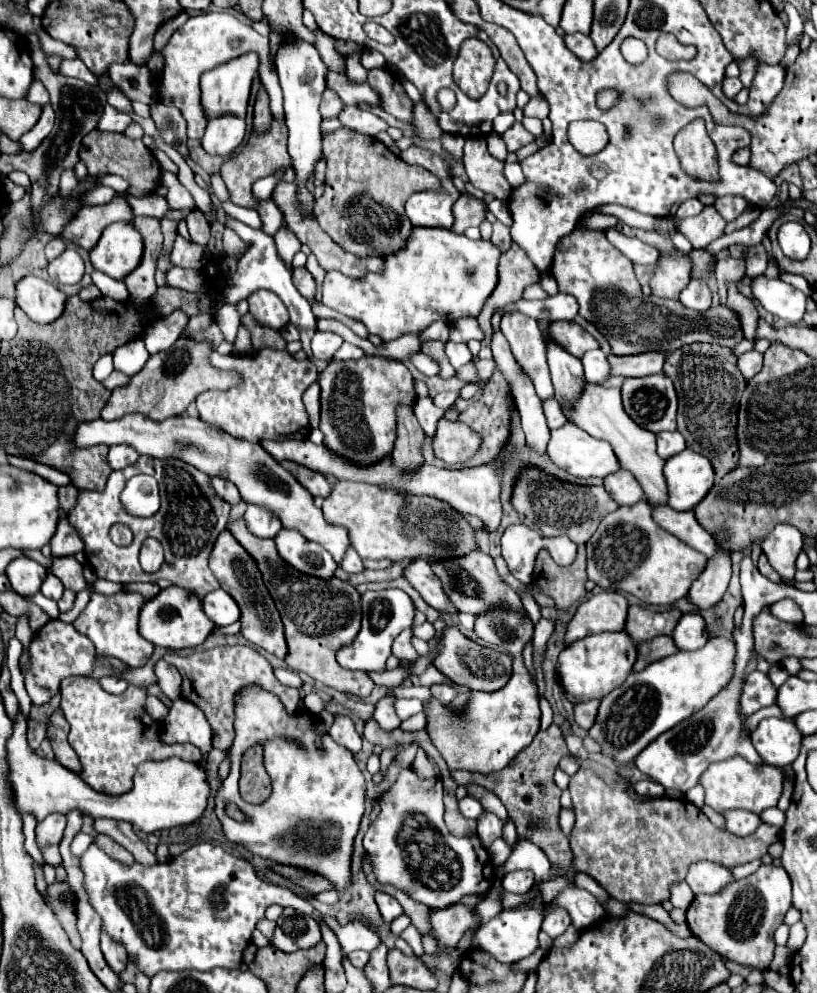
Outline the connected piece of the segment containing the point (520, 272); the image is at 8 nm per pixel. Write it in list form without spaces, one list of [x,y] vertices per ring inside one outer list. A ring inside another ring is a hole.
[[[513,243],[511,249],[501,255],[501,261],[499,261],[499,283],[497,283],[493,295],[489,297],[489,301],[485,303],[485,307],[481,311],[481,317],[479,317],[487,339],[491,337],[491,315],[493,315],[493,309],[497,305],[507,305],[511,301],[521,299],[523,289],[533,285],[533,283],[539,283],[539,277],[541,277],[539,269],[529,261],[529,257],[525,255],[525,251],[519,245]]]

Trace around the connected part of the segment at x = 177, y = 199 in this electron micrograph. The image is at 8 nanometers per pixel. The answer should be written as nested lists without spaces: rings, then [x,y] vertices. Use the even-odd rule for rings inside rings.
[[[161,171],[161,185],[167,187],[167,201],[173,209],[193,209],[195,201],[189,191],[179,183],[175,173]]]

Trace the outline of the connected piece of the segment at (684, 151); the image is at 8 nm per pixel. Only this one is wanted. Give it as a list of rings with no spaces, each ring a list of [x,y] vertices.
[[[701,119],[691,121],[685,129],[675,137],[675,151],[681,161],[681,167],[695,177],[705,181],[717,179],[717,151],[713,141],[705,131],[705,123]]]

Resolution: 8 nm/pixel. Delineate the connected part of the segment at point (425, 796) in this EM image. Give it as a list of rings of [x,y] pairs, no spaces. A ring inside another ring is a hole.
[[[403,769],[397,783],[379,797],[379,805],[379,819],[365,833],[363,847],[373,857],[381,883],[395,885],[433,909],[445,909],[465,895],[485,895],[491,889],[493,863],[481,839],[477,835],[455,837],[443,821],[441,779],[419,779],[413,769]]]

